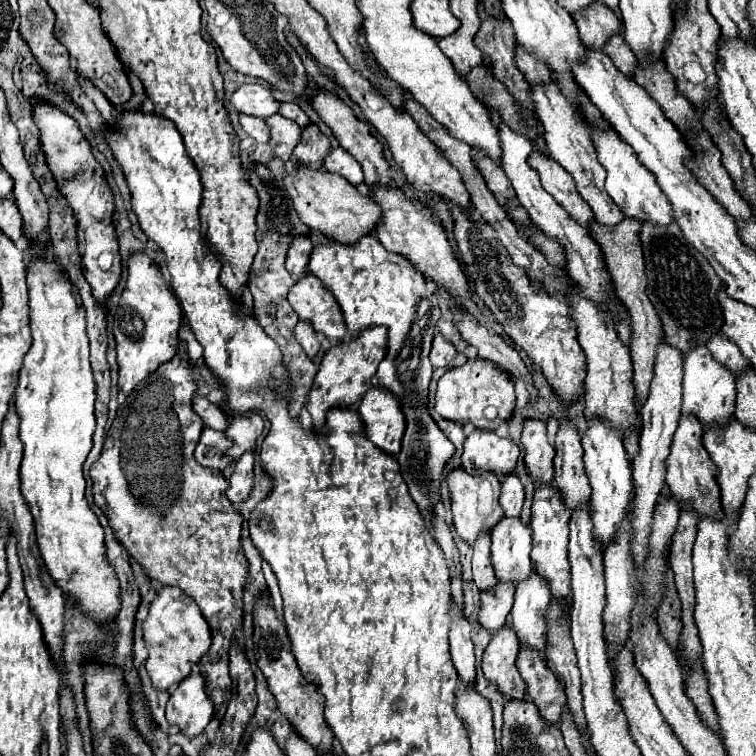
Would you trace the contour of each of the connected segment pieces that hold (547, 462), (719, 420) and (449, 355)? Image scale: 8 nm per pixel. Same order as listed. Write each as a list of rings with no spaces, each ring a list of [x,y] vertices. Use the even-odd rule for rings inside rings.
[[[525,420],[523,422],[523,434],[521,434],[521,446],[525,452],[525,472],[529,478],[539,482],[553,482],[553,458],[555,450],[547,440],[547,428],[545,422],[539,420]]]
[[[703,346],[693,348],[685,358],[683,358],[683,408],[681,414],[685,416],[695,416],[703,428],[725,428],[733,416],[735,410],[735,378],[733,374],[721,366],[709,350]]]
[[[435,332],[435,336],[433,336],[433,348],[431,348],[431,356],[429,356],[433,368],[449,366],[451,360],[455,358],[455,354],[457,354],[455,346],[449,340],[445,340],[441,332]]]

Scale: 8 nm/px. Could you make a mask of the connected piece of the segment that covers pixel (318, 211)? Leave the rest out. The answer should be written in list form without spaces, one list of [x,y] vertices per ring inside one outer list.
[[[297,166],[287,174],[285,188],[291,194],[301,222],[311,230],[321,232],[325,238],[335,238],[337,242],[357,242],[359,238],[363,238],[363,234],[373,234],[377,224],[381,222],[381,208],[337,174],[329,174],[325,170],[315,172]]]

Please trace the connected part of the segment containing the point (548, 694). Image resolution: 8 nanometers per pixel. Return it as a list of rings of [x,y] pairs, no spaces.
[[[521,650],[517,656],[517,668],[541,718],[553,726],[559,726],[561,712],[565,708],[565,694],[557,676],[549,670],[547,664],[543,664],[535,650]]]

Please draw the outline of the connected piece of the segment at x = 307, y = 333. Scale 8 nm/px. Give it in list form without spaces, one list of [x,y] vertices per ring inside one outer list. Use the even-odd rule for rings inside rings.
[[[297,322],[297,326],[295,326],[295,340],[303,346],[303,350],[305,350],[305,354],[309,356],[309,358],[315,358],[317,356],[317,352],[319,352],[319,342],[317,342],[317,334],[313,334],[315,330],[307,324],[307,322]]]

